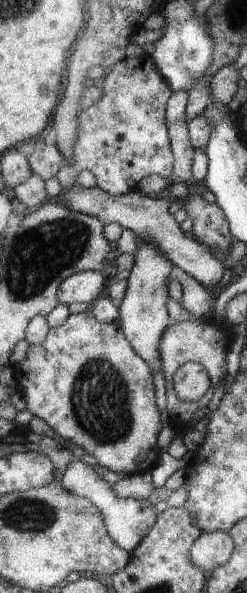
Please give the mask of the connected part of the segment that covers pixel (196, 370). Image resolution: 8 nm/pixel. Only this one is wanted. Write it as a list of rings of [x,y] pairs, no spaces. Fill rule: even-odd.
[[[196,362],[182,364],[175,375],[175,388],[180,401],[198,401],[209,388],[209,377],[202,365]]]

